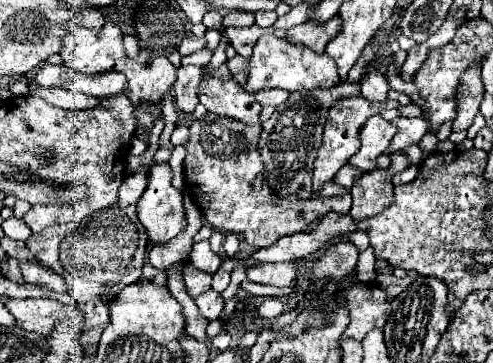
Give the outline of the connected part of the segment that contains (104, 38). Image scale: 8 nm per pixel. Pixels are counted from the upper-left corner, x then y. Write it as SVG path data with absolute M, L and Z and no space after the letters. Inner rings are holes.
M105 21L97 31L77 27L63 39L59 55L67 67L79 73L93 75L109 71L117 59L125 57L121 27L113 21Z

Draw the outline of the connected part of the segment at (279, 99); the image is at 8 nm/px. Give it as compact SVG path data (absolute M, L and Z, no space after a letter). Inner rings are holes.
M265 89L255 93L255 99L261 103L261 107L277 107L281 103L285 103L285 99L289 97L289 91L285 89Z

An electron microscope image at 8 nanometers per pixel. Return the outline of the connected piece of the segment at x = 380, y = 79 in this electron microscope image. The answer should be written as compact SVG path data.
M369 67L369 71L359 81L359 85L361 85L361 95L365 99L369 99L369 101L385 101L387 99L389 83L375 67Z

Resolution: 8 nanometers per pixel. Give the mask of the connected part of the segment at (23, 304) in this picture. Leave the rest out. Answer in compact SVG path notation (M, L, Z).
M9 299L5 307L15 317L17 327L39 335L49 335L55 321L65 317L63 305L49 299Z

